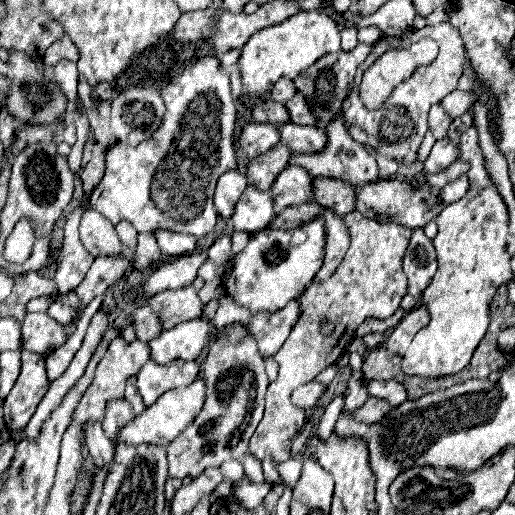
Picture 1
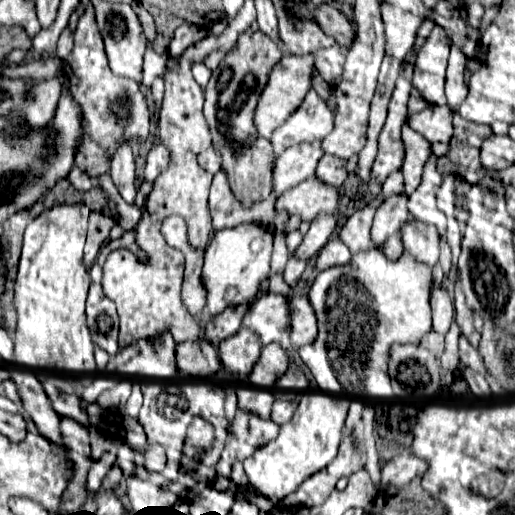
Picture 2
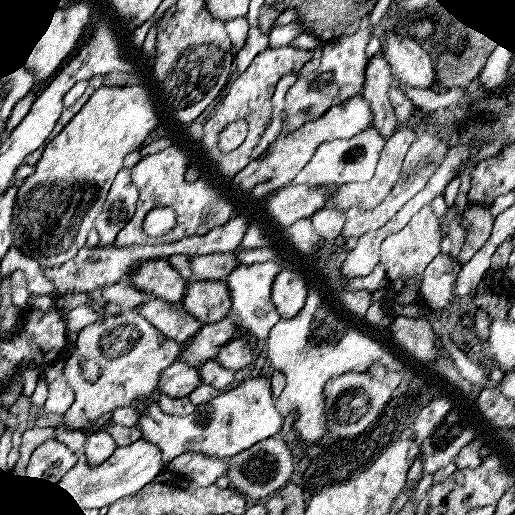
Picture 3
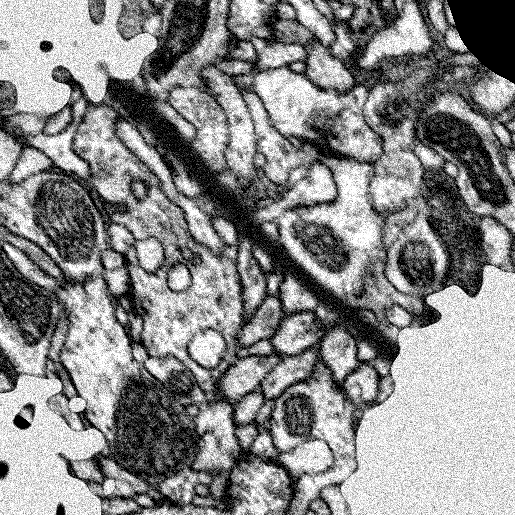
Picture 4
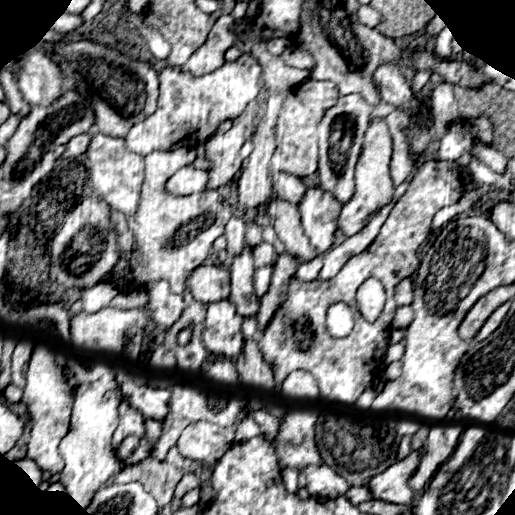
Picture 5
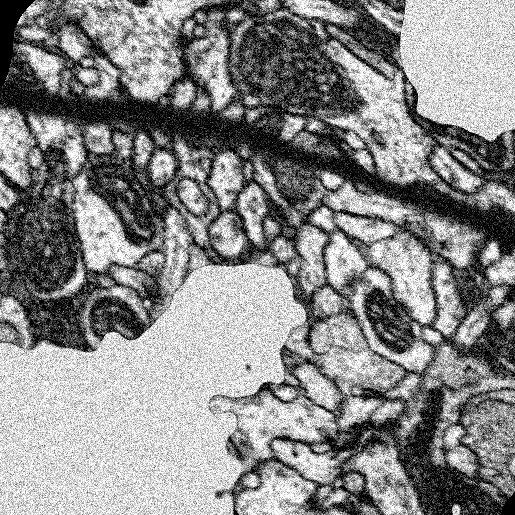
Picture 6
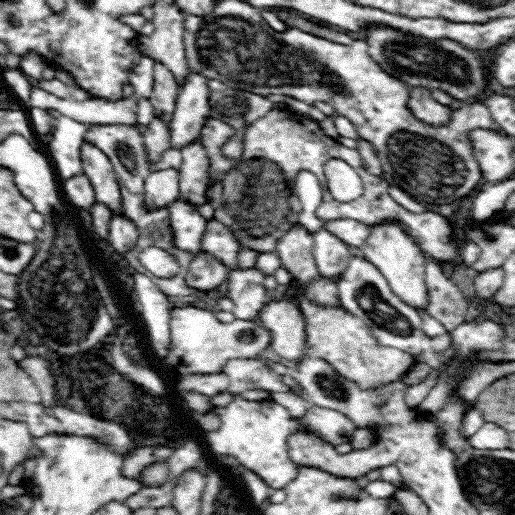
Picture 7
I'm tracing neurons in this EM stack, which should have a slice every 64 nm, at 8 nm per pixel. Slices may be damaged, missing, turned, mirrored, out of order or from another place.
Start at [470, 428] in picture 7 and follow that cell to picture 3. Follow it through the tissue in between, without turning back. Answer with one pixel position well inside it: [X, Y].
[423, 101]

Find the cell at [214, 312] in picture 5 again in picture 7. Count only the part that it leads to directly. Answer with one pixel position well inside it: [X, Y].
[188, 227]

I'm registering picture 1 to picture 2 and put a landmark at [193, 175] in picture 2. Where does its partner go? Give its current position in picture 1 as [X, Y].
[287, 370]

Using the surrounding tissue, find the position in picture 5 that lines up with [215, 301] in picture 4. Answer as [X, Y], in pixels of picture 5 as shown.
[299, 342]

